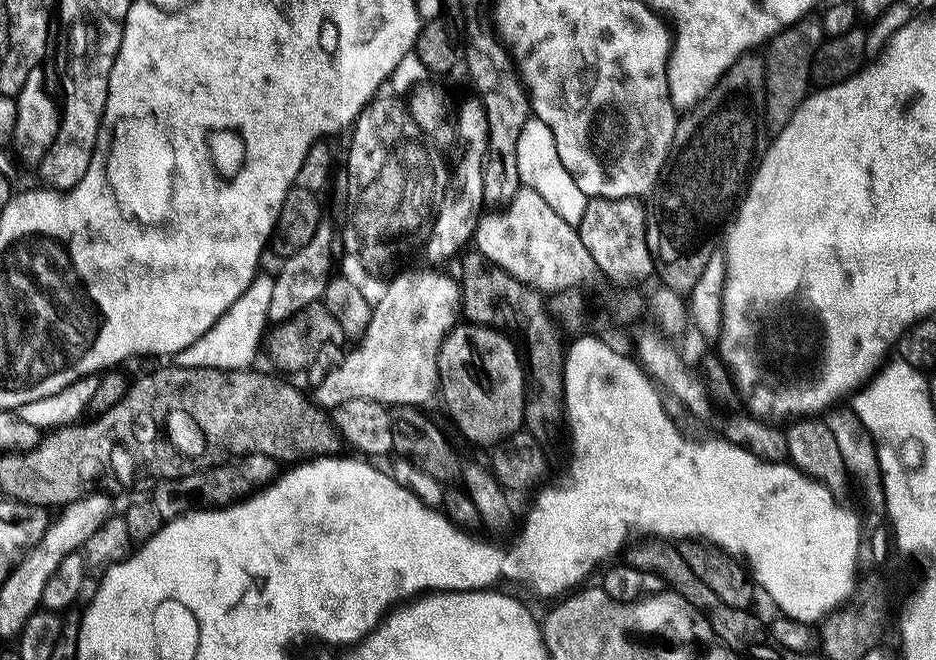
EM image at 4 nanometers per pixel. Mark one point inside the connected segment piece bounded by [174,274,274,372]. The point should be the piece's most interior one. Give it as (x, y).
(231, 344)

